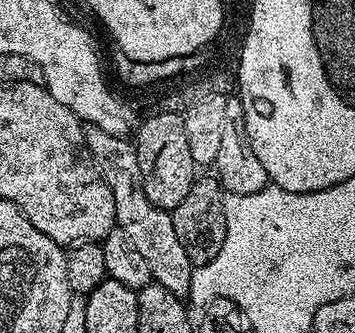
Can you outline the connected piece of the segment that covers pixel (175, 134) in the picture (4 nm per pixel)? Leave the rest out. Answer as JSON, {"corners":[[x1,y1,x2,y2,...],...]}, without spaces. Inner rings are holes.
{"corners":[[149,113,149,118,136,130,134,145,140,176,146,196,163,210,171,212,190,192,193,182,198,177,198,167,194,156,190,156,190,147,186,145,186,124,183,113,157,114]]}

